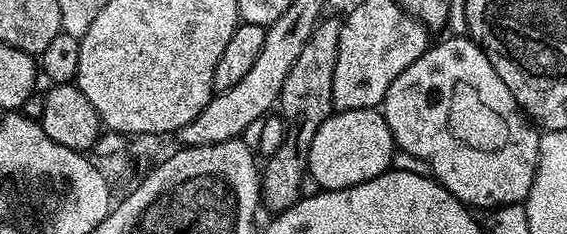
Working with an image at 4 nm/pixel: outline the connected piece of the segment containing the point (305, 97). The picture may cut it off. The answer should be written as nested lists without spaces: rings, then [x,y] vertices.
[[[324,16],[309,35],[305,47],[301,47],[301,55],[297,55],[297,63],[293,63],[289,76],[285,78],[285,87],[281,87],[277,109],[287,124],[286,139],[274,155],[266,158],[267,166],[264,164],[261,169],[261,201],[266,208],[267,205],[271,208],[272,214],[282,213],[299,200],[303,177],[305,181],[308,176],[307,160],[313,135],[317,135],[317,127],[321,127],[333,112],[333,75],[342,26],[338,16]]]

